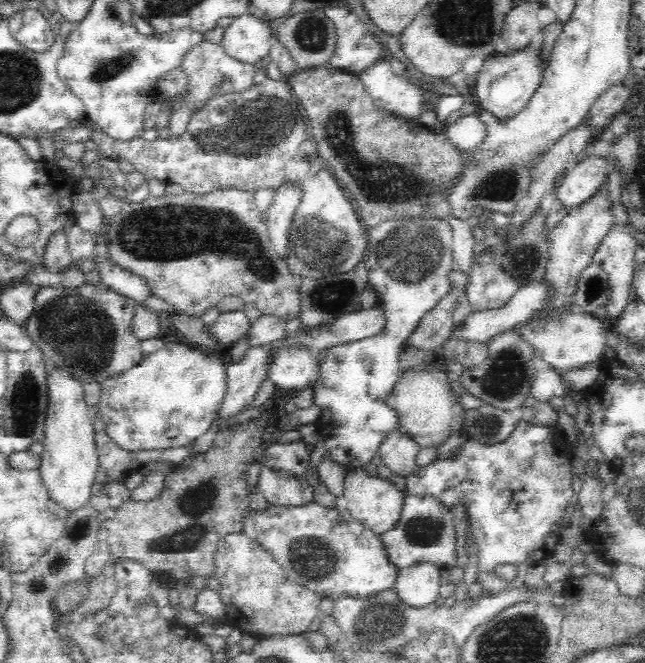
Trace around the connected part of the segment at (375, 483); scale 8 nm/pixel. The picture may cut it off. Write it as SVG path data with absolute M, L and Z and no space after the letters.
M363 469L352 471L345 476L344 499L346 499L347 511L352 518L375 534L385 534L393 530L399 522L403 506L403 492L387 480L370 476Z

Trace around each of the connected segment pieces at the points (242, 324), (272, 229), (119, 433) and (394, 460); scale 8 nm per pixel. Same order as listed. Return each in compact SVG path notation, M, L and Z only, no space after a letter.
M244 310L220 313L218 318L209 326L211 337L218 341L221 347L229 349L237 340L240 340L251 327Z
M282 183L276 191L274 202L267 210L267 231L272 247L280 259L287 260L288 233L292 224L293 214L300 204L303 185Z
M165 343L160 350L145 355L138 366L114 377L100 379L101 395L96 407L108 436L128 452L190 447L198 436L208 432L226 394L227 365L221 355L202 352L182 343Z
M392 430L384 442L380 444L378 454L393 475L406 477L416 470L416 456L420 451L420 445L410 439L408 435L398 430Z

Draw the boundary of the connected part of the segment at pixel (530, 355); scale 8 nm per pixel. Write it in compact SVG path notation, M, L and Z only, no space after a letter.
M511 329L492 336L488 342L486 360L478 366L465 369L456 379L460 381L464 392L484 401L484 403L503 411L522 409L524 400L531 395L530 389L534 373L538 370L538 361L534 358L534 349Z

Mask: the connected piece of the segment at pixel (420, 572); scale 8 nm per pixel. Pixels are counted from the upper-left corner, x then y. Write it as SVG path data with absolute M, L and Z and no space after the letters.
M430 562L398 571L393 589L397 600L412 608L424 608L440 598L440 570Z

